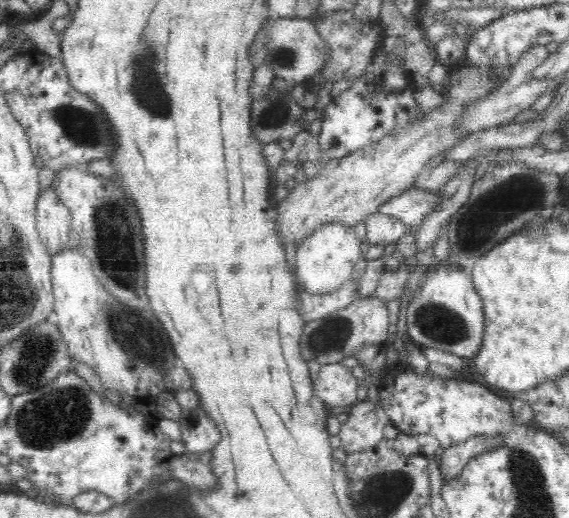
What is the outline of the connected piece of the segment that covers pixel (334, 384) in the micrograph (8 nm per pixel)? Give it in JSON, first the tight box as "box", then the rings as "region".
{"box":[313,362,364,410],"region":[[[340,362],[323,365],[318,377],[315,377],[313,380],[313,388],[314,395],[319,397],[329,410],[333,407],[349,408],[357,403],[359,398],[364,395],[359,387],[357,379],[354,377],[354,374]]]}

